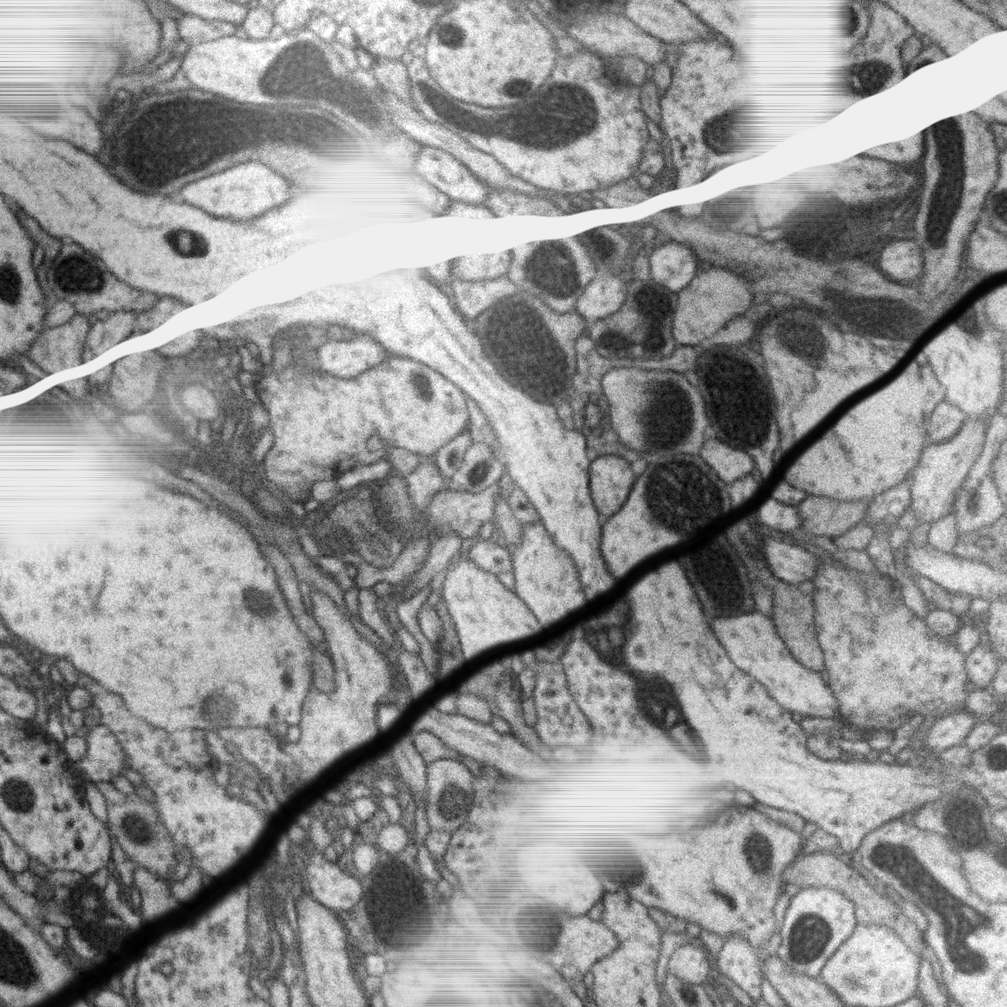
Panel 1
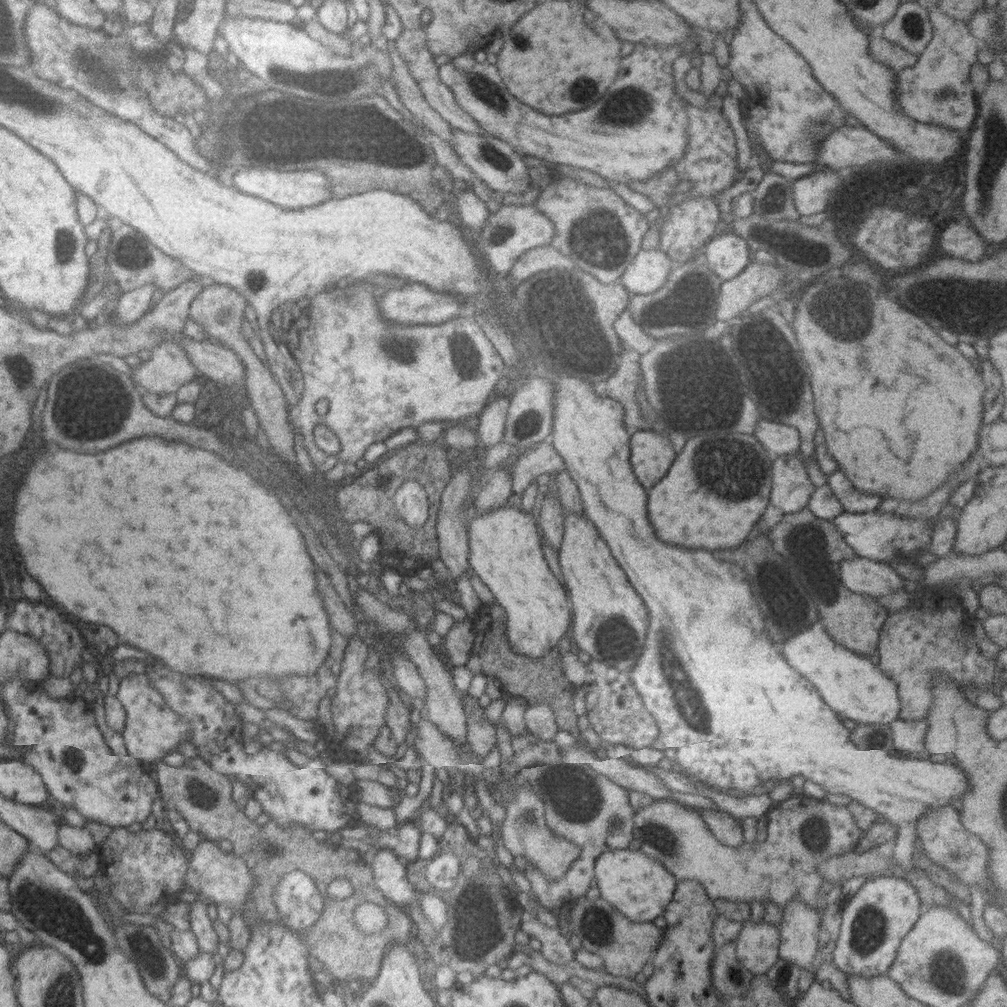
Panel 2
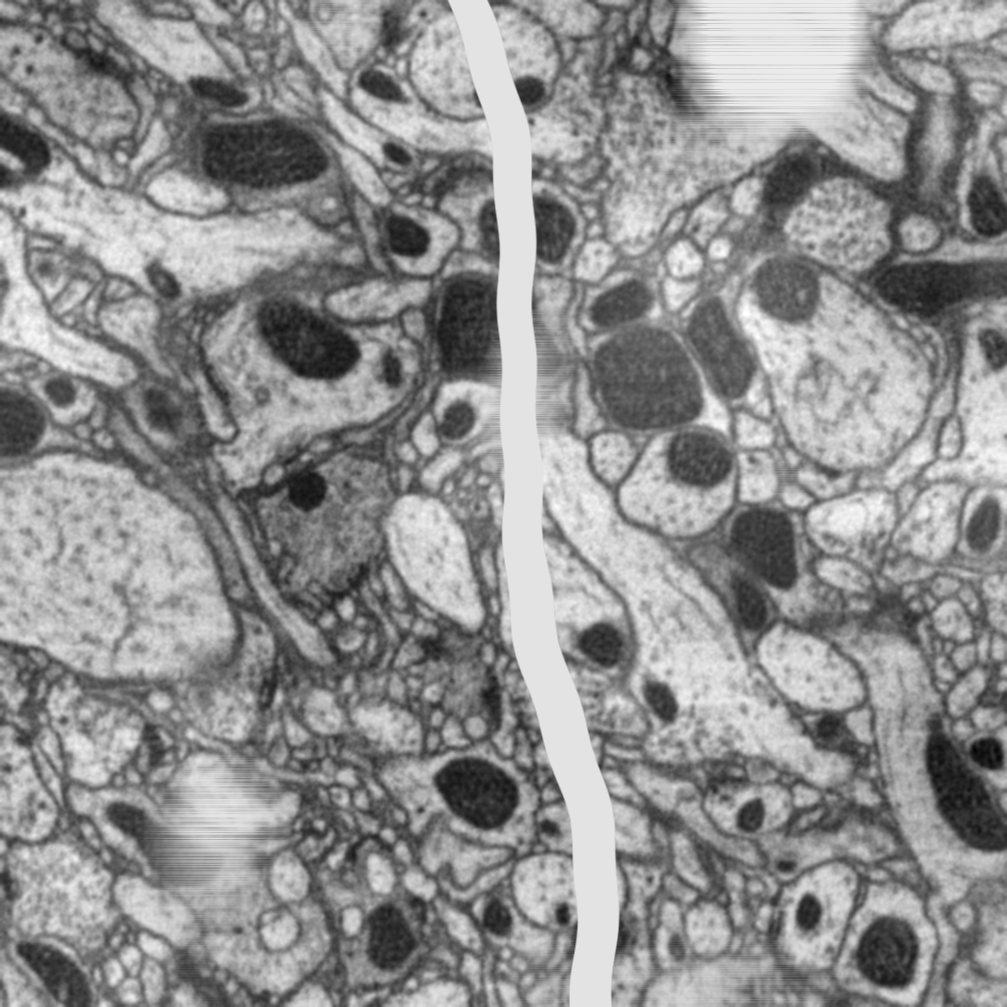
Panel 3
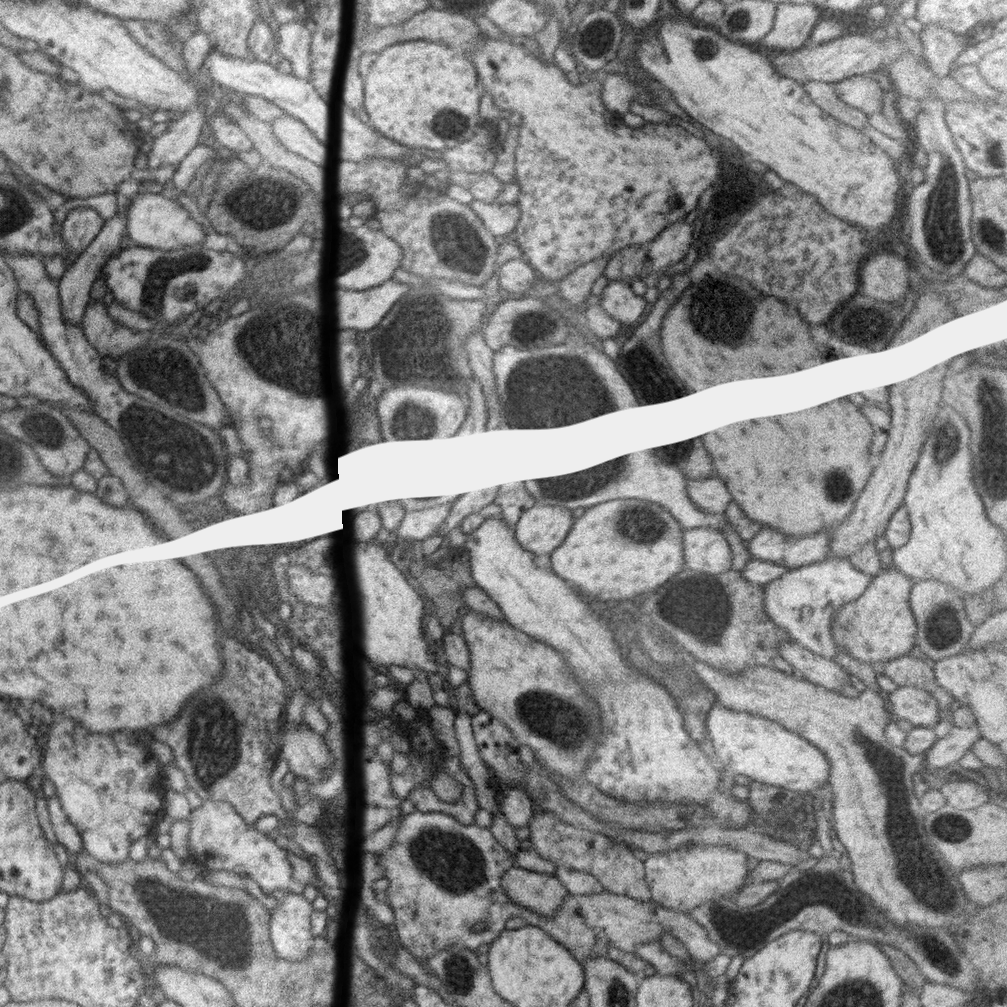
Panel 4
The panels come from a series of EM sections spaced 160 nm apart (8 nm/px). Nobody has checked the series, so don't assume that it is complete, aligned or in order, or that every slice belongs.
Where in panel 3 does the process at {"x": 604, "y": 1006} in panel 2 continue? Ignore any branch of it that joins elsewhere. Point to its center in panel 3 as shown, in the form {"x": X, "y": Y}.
{"x": 544, "y": 998}

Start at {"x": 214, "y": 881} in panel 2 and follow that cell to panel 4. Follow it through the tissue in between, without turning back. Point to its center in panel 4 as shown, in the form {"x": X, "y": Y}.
{"x": 208, "y": 1001}

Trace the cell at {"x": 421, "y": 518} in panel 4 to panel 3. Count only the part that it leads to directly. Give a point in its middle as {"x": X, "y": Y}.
{"x": 437, "y": 470}

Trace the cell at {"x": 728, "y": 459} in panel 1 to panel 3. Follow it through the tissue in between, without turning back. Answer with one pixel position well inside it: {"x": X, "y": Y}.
{"x": 749, "y": 433}

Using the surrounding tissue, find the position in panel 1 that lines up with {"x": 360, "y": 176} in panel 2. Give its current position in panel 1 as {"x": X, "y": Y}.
{"x": 291, "y": 173}

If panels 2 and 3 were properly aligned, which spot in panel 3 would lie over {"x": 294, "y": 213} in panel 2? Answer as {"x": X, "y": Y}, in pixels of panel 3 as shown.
{"x": 216, "y": 225}

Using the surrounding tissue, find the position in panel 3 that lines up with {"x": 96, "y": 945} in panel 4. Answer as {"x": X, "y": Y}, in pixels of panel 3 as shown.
{"x": 89, "y": 876}

